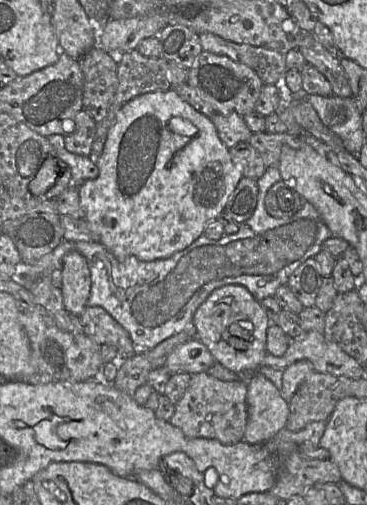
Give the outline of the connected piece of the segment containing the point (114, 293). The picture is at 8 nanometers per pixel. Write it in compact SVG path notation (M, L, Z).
M278 166L267 167L264 174L257 179L257 205L252 216L239 224L236 233L224 235L218 240L201 235L191 245L171 257L154 261L142 261L135 256L119 259L99 242L63 240L35 264L27 265L22 262L18 278L50 276L54 270L61 269L63 258L67 253L77 251L86 258L90 270L91 289L87 306L102 307L128 332L138 350L151 350L160 342L180 332L186 332L192 338L196 338L192 322L194 313L213 290L228 284L238 284L247 288L258 301L273 297L280 286L287 284L296 268L321 251L323 242L333 236L319 212L307 201L291 217L275 218L268 214L265 207L266 194L270 187L280 180Z

